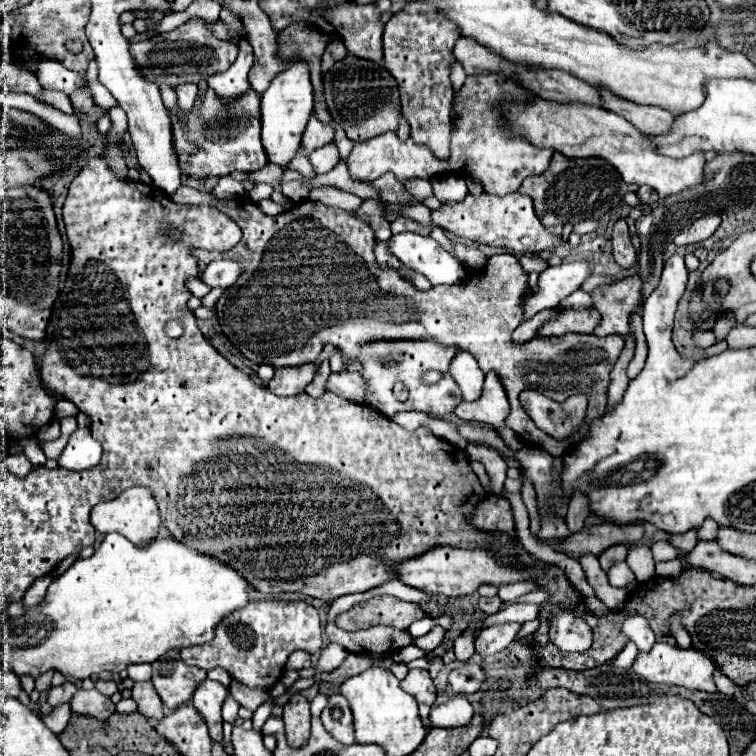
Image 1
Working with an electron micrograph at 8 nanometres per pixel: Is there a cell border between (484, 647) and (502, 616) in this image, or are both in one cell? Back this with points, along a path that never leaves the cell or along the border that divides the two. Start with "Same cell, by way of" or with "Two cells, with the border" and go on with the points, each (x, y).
Two cells, with the border (476, 639), (479, 636), (479, 632), (483, 628), (487, 628), (487, 626), (506, 623), (521, 625)

